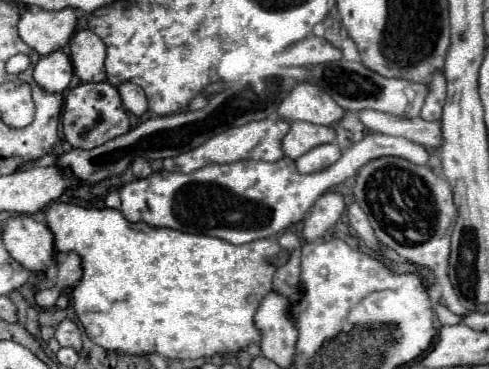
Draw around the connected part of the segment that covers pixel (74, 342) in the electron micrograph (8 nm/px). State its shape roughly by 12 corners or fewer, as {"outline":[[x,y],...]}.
{"outline":[[65,320],[55,328],[61,346],[81,352],[81,332]]}

